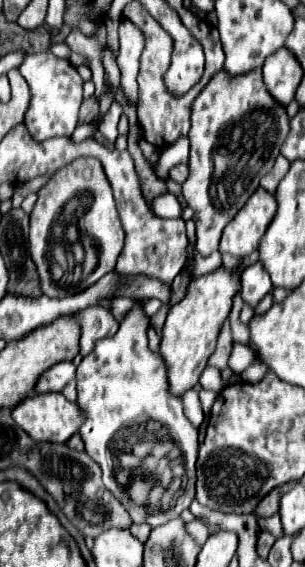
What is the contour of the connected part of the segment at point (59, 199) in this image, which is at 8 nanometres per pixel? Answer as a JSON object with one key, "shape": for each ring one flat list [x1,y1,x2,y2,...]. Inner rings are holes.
{"shape":[[85,158,73,160,71,164,63,166,59,172,51,176,45,188,39,190,37,204,29,215,28,248,31,258,37,266,39,278,41,278,41,290,45,296,71,296,77,292,83,292,91,284,95,284,99,278,103,278,107,272,115,268,117,256,123,250,123,228,117,216,115,200,111,186,107,182,107,176,103,172,103,166,97,158],[59,232,65,234,67,240,59,240]]}

